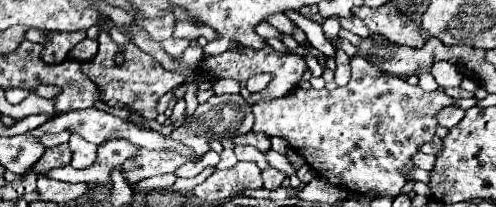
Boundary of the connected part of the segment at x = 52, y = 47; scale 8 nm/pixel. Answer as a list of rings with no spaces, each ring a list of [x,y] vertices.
[[[79,30],[79,32],[53,32],[51,34],[51,42],[45,44],[43,52],[41,52],[41,58],[45,62],[51,62],[51,64],[59,64],[63,62],[69,52],[85,38],[85,30]]]

